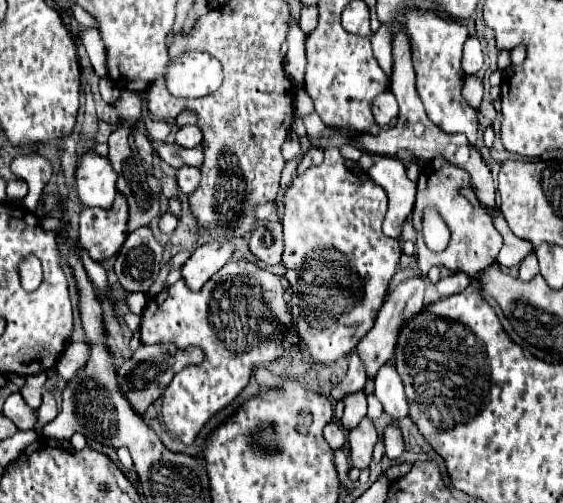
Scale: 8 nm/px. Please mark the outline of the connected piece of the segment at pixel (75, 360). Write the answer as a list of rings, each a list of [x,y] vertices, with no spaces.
[[[81,341],[81,343],[71,343],[67,349],[65,349],[65,353],[59,357],[59,363],[57,363],[57,373],[65,379],[65,381],[69,381],[81,367],[83,367],[83,363],[87,361],[87,357],[89,357],[89,349],[87,349],[87,345]]]

